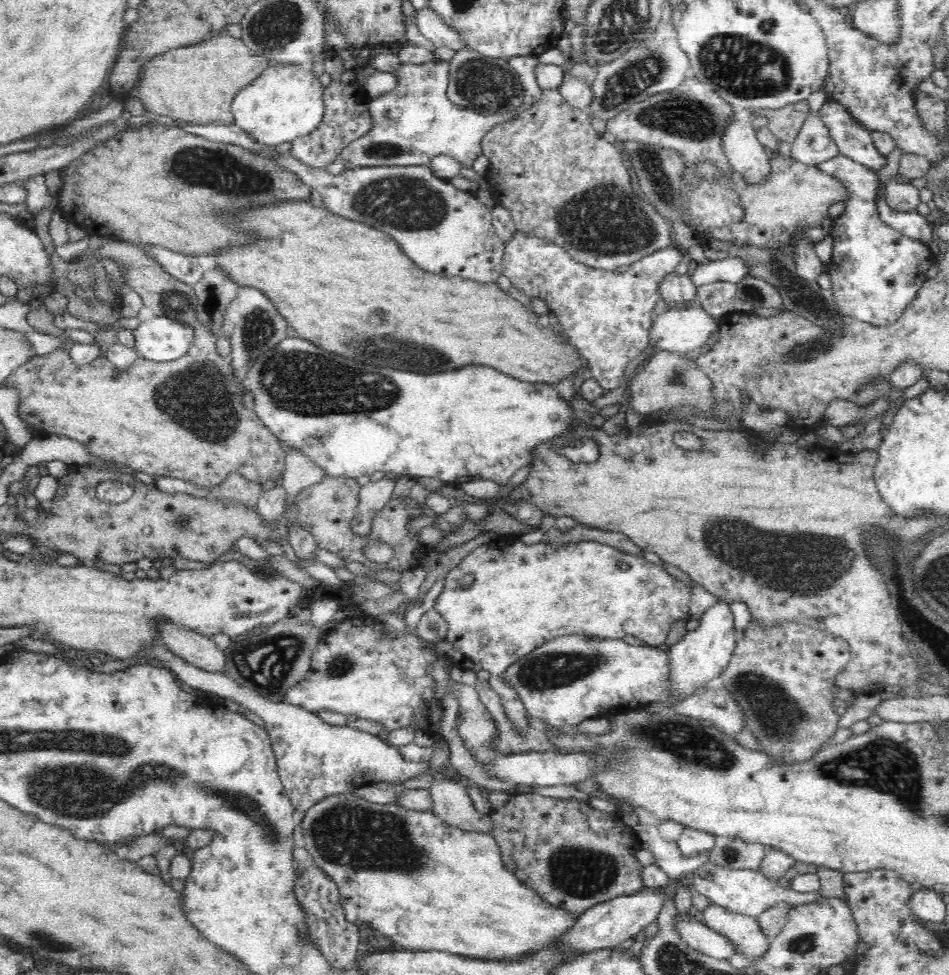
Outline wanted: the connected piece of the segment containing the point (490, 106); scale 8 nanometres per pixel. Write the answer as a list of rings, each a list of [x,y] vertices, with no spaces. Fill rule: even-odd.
[[[464,49],[456,51],[454,58],[448,62],[449,87],[448,98],[459,107],[464,107],[478,114],[508,114],[523,105],[525,94],[522,82],[514,68],[502,58],[483,56],[478,51]]]

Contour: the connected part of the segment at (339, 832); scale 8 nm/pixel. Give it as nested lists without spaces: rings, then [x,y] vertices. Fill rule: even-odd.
[[[349,791],[344,794],[329,795],[321,799],[315,806],[308,808],[302,820],[302,832],[310,860],[314,859],[316,866],[323,871],[323,874],[330,877],[338,886],[341,905],[345,910],[348,922],[357,925],[366,922],[373,931],[382,932],[386,938],[402,946],[404,951],[413,953],[432,951],[480,959],[516,958],[517,955],[528,954],[530,950],[540,950],[542,946],[548,946],[564,930],[568,930],[572,922],[576,922],[576,917],[538,897],[527,883],[524,884],[518,880],[512,870],[504,866],[500,857],[502,853],[500,846],[496,844],[493,836],[484,833],[465,833],[463,830],[448,826],[433,811],[420,812],[408,810],[397,804],[376,804]]]

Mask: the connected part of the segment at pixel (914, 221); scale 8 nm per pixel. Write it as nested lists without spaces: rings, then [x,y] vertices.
[[[880,198],[877,207],[881,219],[894,230],[901,232],[904,237],[920,241],[926,246],[932,242],[932,226],[926,221],[926,217],[916,210],[908,212],[894,210],[888,206],[884,198]]]

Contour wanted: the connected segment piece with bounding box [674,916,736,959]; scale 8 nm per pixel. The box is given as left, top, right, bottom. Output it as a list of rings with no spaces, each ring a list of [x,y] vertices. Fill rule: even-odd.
[[[678,916],[677,920],[674,920],[674,931],[690,948],[709,957],[728,959],[736,953],[728,940],[708,928],[708,925],[700,923],[700,920]]]

